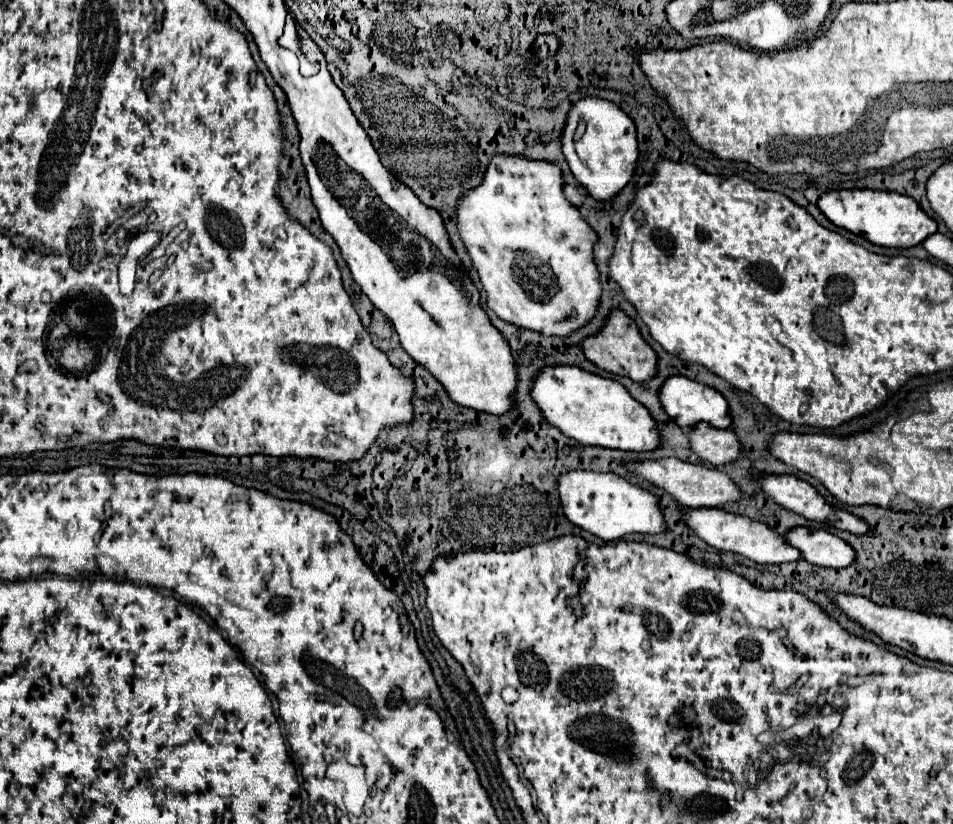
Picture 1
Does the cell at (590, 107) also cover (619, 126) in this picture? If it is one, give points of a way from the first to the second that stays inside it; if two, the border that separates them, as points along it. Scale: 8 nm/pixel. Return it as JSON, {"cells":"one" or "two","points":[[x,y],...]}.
{"cells":"one","points":[[604,120]]}

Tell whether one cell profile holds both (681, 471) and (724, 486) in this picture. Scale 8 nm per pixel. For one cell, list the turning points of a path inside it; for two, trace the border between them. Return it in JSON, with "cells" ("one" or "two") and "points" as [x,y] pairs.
{"cells":"one","points":[[704,472]]}

